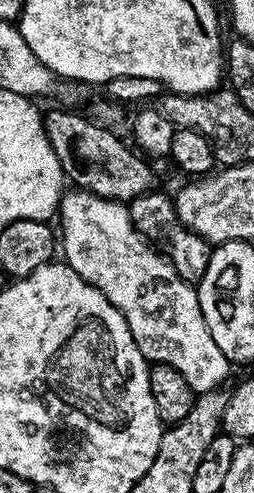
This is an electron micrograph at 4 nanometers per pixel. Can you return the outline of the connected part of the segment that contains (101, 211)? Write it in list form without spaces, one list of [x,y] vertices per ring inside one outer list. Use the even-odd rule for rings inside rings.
[[[69,190],[61,198],[60,220],[59,240],[65,243],[64,263],[73,268],[85,283],[99,289],[117,307],[119,314],[123,314],[146,361],[175,366],[175,370],[187,378],[187,386],[191,386],[195,394],[220,389],[224,385],[221,383],[229,376],[231,362],[223,350],[215,346],[215,338],[211,338],[211,330],[207,330],[196,287],[179,278],[168,260],[138,232],[128,207],[120,200],[104,200],[88,190]]]

